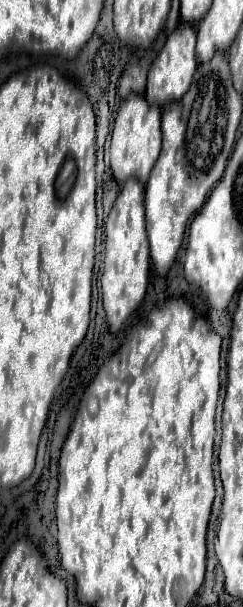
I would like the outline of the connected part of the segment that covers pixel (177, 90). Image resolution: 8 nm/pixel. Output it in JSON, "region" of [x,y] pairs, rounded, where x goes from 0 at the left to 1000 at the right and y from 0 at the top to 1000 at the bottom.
{"region":[[[741,38],[716,54],[691,58],[667,84],[642,91],[642,97],[617,107],[609,133],[601,133],[601,163],[642,173],[683,173],[708,166],[749,163],[749,157],[774,150],[790,124],[815,110],[807,100],[807,51],[782,38]]]}

